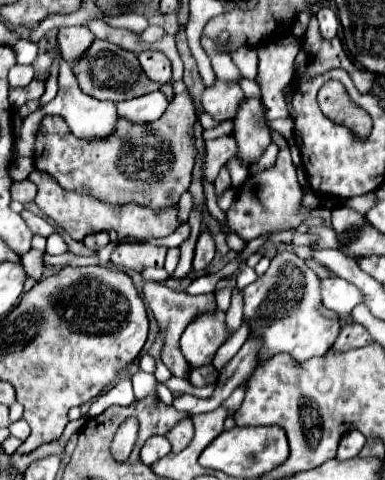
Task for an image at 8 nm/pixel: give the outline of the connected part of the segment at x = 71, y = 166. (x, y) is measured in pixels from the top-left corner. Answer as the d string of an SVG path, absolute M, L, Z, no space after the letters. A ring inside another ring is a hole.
M182 93L176 95L174 101L168 105L164 115L150 123L150 125L130 125L128 121L118 119L118 131L114 137L108 137L108 141L80 141L76 139L66 121L58 115L44 117L40 123L40 129L36 133L36 149L34 149L34 167L38 171L44 171L52 175L64 189L68 191L84 191L92 195L94 199L108 203L108 205L128 205L136 203L142 207L152 209L154 213L174 207L180 201L180 195L188 191L190 179L192 179L192 167L196 161L196 149L192 139L188 137L192 125L196 121L192 95Z

